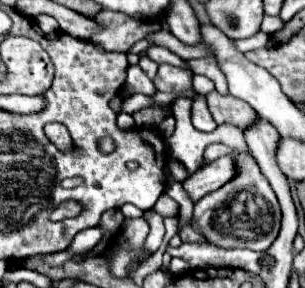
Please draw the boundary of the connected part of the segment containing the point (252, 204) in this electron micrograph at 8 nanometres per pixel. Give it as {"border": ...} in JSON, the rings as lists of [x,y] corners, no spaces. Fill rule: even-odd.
{"border":[[[236,154],[238,160],[238,176],[224,184],[216,192],[206,194],[202,200],[194,204],[194,228],[214,244],[222,248],[248,248],[254,252],[264,252],[272,246],[280,230],[280,206],[270,188],[266,176],[262,176],[258,164],[252,156]],[[220,214],[222,214],[222,230],[220,230]]]}

